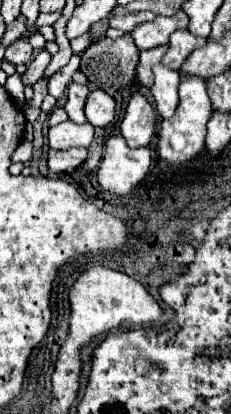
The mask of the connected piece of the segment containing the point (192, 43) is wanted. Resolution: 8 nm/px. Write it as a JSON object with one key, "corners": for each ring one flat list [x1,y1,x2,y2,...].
{"corners":[[177,31,169,39,169,51,165,53,161,65,177,71,183,65,183,61,189,57,191,51,195,51,199,47,205,47,205,45,207,45,207,39,193,37,189,31]]}

